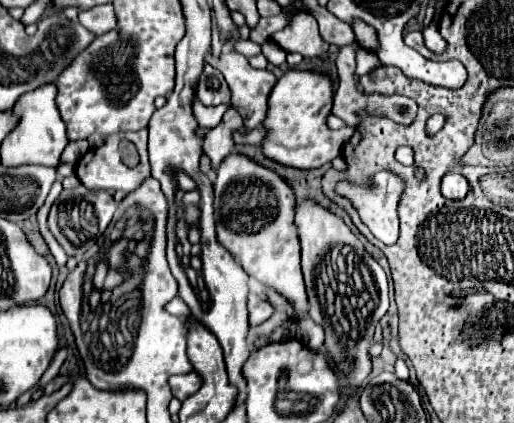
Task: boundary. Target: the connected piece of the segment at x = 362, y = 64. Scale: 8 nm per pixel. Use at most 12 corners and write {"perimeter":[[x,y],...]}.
{"perimeter":[[363,48],[357,50],[357,76],[377,68],[377,56]]}

